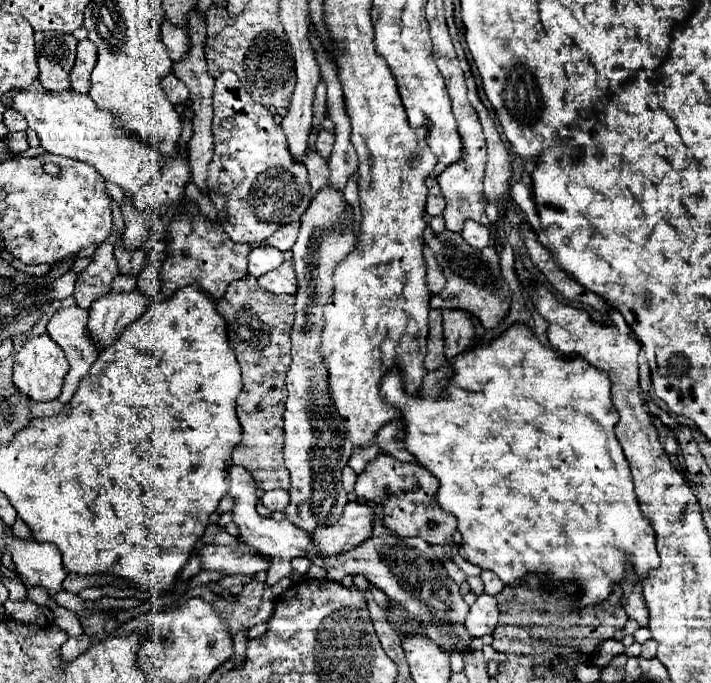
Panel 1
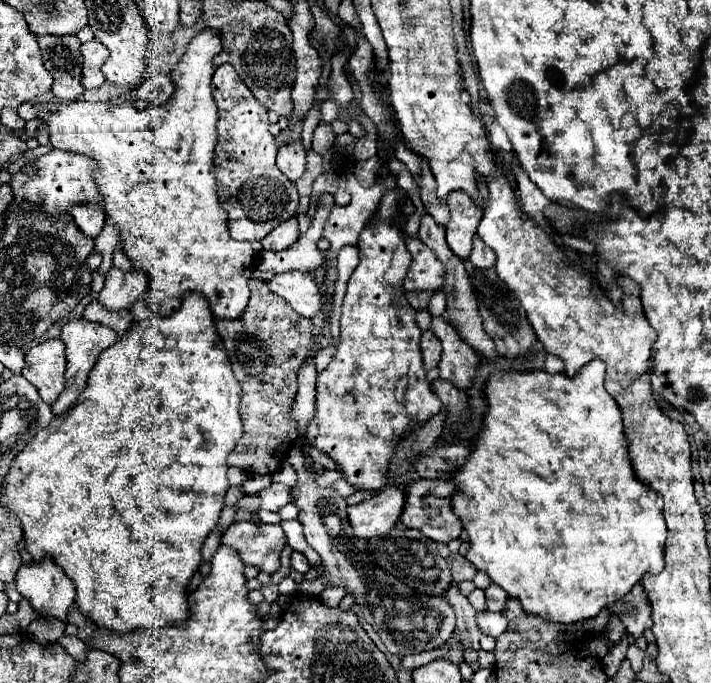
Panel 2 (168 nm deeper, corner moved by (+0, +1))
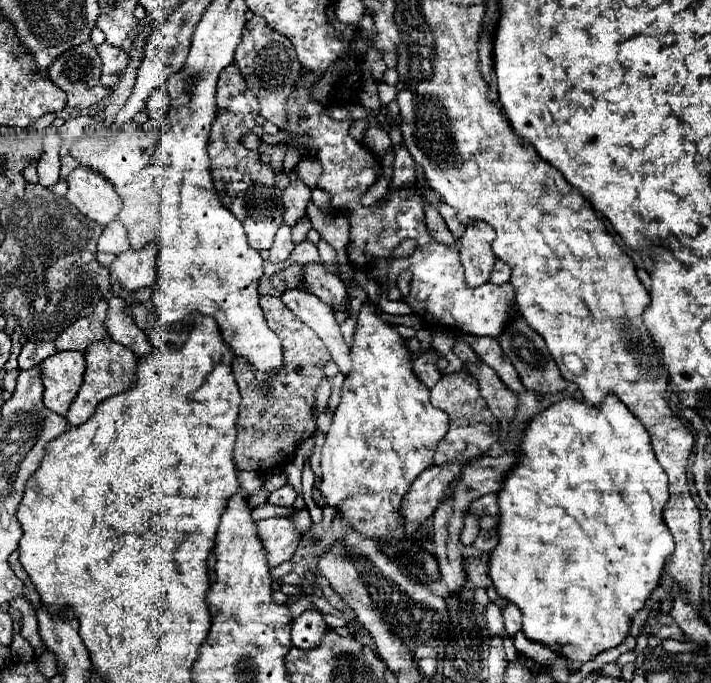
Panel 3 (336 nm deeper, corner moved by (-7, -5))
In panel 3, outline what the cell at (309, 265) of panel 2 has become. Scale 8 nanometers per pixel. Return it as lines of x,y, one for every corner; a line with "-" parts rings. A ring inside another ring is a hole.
305,263
303,273
305,273
307,291
321,297
321,301
331,305
333,309
347,305
345,285
341,283
341,279
335,273
329,273
323,263

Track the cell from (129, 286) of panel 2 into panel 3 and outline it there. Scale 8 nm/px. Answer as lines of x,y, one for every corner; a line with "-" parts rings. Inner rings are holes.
149,243
145,249
139,251
125,251
109,267
111,277
125,291
139,291
143,287
153,287
155,269
157,269
157,245
153,243

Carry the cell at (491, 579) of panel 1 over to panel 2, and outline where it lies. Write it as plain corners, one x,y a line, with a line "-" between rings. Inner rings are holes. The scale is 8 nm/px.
490,585
486,589
486,601
488,601
488,609
494,611
494,613
502,613
506,609
506,601
508,601
508,595
506,591
502,591
502,587
498,585

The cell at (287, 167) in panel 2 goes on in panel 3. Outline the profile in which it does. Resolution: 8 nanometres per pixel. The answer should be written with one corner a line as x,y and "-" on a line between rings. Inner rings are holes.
293,181
285,191
283,191
283,207
285,207
285,225
293,225
299,217
305,215
307,201
311,199
311,189
301,181

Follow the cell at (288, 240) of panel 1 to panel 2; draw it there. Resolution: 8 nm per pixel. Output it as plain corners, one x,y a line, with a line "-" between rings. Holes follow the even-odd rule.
292,217
292,219
286,219
286,221
282,221
274,231
270,231
268,235
266,235
266,239
262,239
260,243
262,243
262,247
266,249
266,251
284,251
286,247
290,247
290,245
294,245
296,241
298,241
298,221
296,221
296,217

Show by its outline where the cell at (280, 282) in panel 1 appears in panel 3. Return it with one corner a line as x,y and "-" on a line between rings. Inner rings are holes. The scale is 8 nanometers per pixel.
287,289
281,295
281,301
323,339
333,361
339,365
341,373
347,375
351,369
351,355
341,335
339,323
335,321
333,309
325,305
319,297
309,293
307,289

